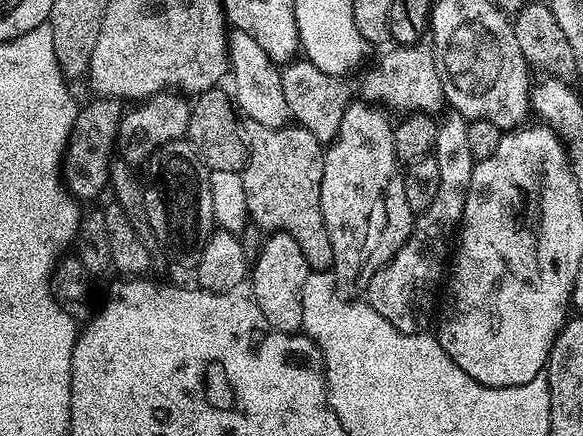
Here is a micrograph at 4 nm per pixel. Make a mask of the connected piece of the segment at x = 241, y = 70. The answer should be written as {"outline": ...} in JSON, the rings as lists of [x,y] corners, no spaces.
{"outline":[[[234,29],[229,32],[228,38],[229,74],[232,77],[234,75],[232,99],[237,110],[250,111],[249,118],[265,127],[287,126],[291,113],[288,109],[288,101],[284,101],[284,87],[279,64],[270,59],[268,53],[260,49],[260,45],[256,45],[252,35]]]}

